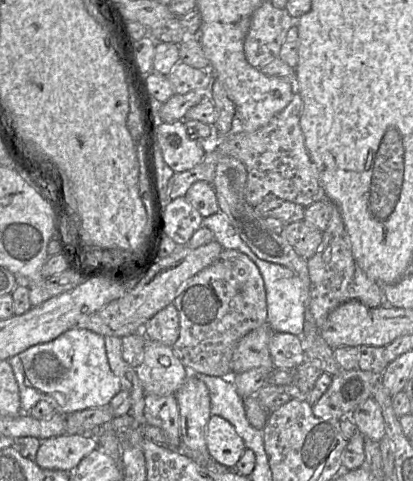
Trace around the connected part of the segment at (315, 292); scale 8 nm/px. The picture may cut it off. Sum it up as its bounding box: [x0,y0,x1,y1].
[307,201,384,329]

